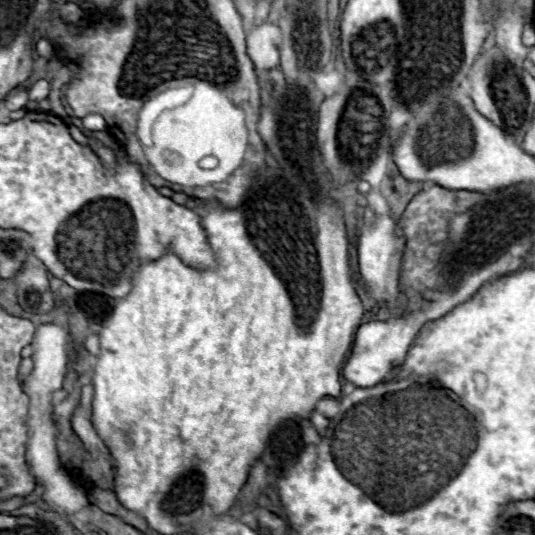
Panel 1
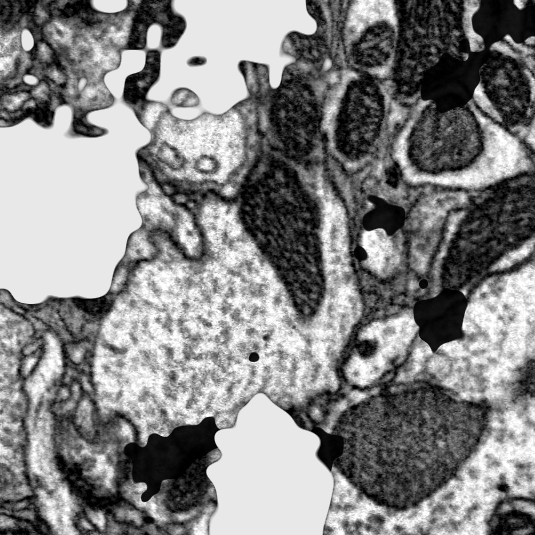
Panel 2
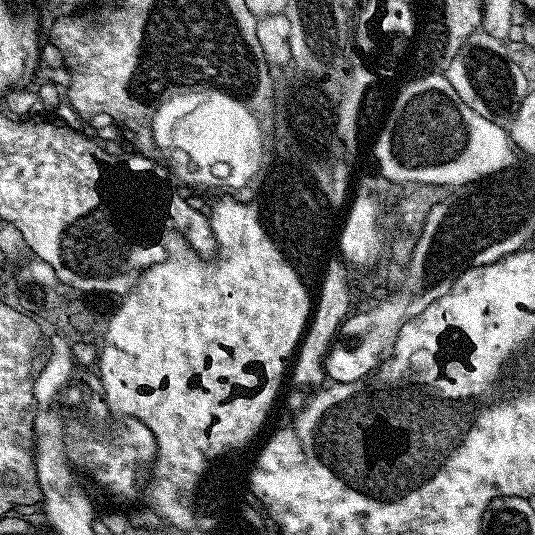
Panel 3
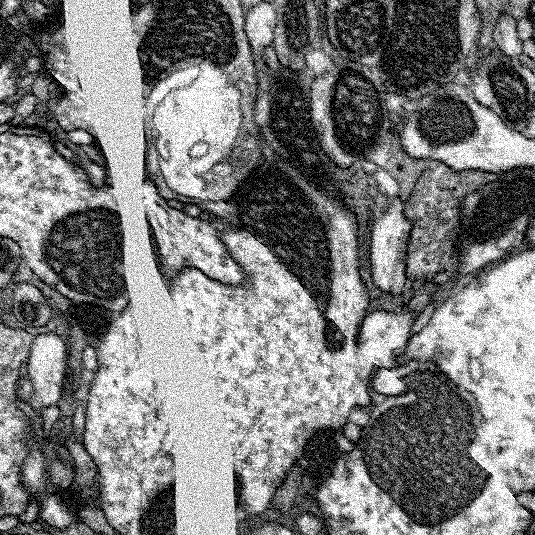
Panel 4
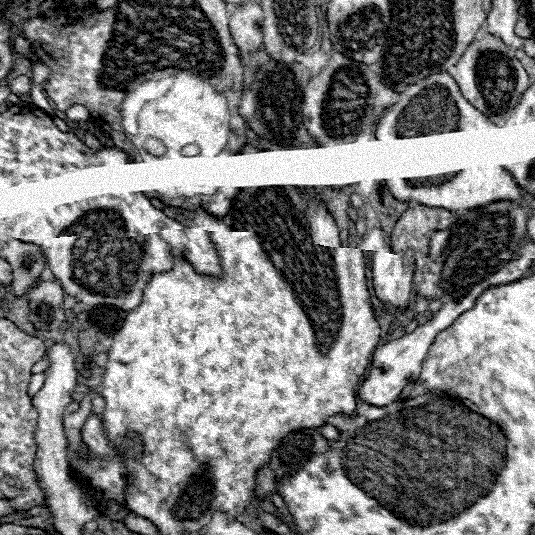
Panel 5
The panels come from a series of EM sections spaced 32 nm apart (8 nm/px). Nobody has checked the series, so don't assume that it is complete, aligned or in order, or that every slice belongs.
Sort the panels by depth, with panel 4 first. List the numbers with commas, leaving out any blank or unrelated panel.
4, 1, 5, 2, 3

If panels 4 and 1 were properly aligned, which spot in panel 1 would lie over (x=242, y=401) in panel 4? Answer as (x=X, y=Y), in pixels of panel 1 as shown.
(x=203, y=396)

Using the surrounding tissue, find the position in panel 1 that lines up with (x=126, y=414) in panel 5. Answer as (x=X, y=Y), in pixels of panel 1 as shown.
(x=116, y=403)

